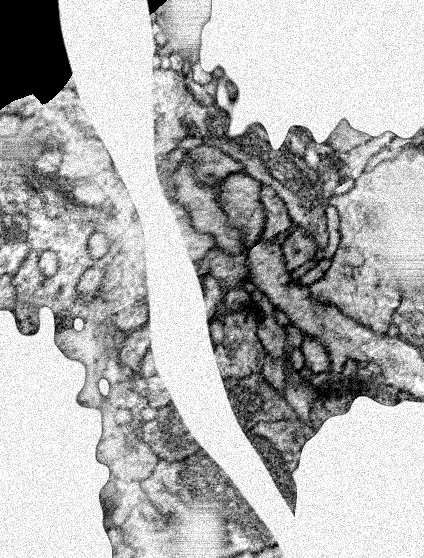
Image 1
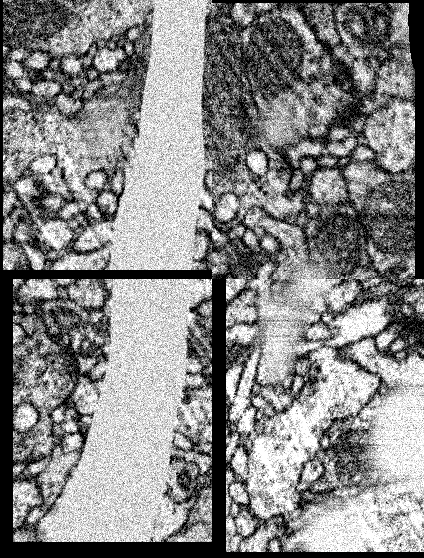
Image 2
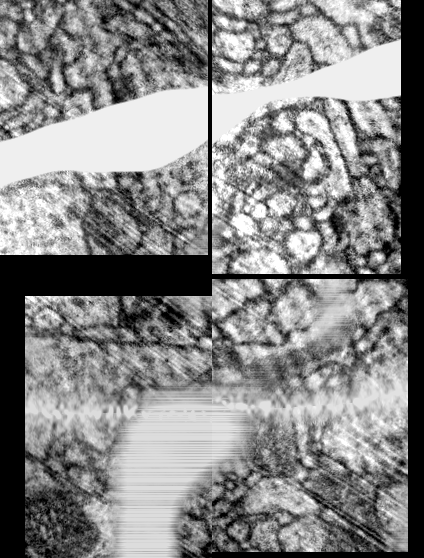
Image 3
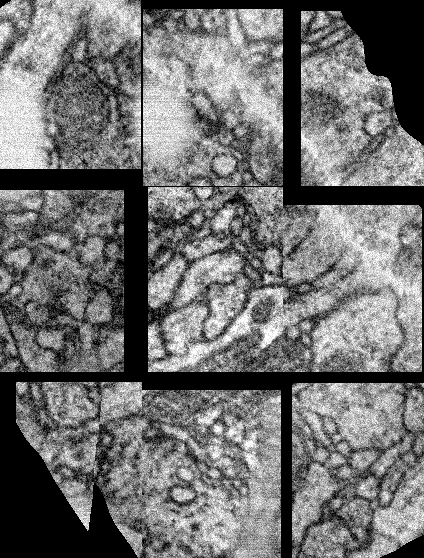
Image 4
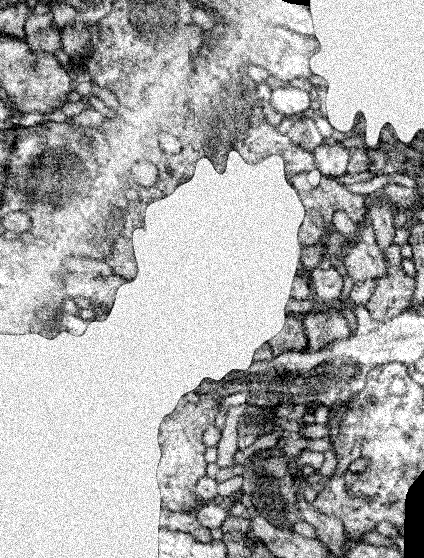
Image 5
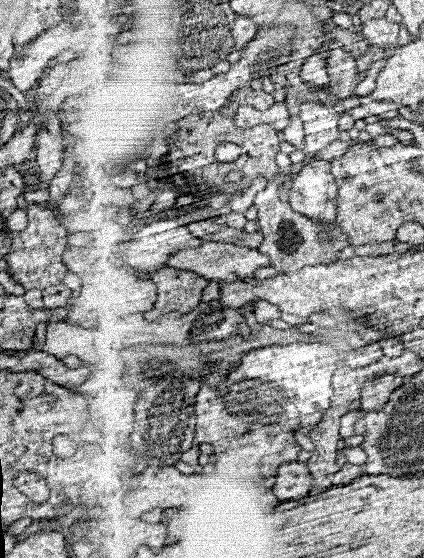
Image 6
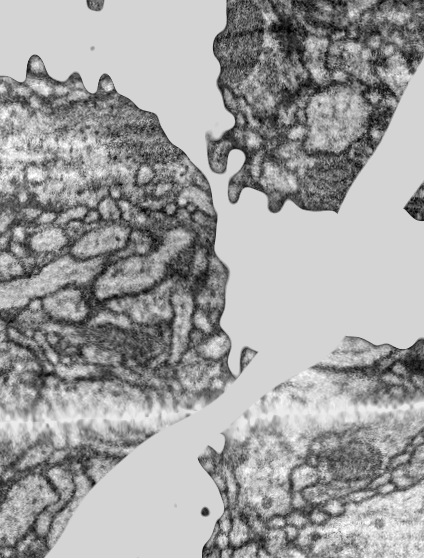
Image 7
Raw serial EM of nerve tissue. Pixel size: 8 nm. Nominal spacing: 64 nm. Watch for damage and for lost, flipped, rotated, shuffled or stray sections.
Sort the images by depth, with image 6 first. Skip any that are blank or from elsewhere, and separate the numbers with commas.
6, 3, 4, 5, 1, 2, 7

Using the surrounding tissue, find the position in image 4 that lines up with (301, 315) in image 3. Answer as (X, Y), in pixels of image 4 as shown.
(182, 341)

